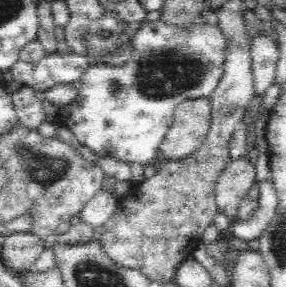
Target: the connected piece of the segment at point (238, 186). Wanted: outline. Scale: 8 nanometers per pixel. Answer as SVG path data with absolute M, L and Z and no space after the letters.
M225 166L215 184L218 212L234 216L243 197L257 184L255 166Z

